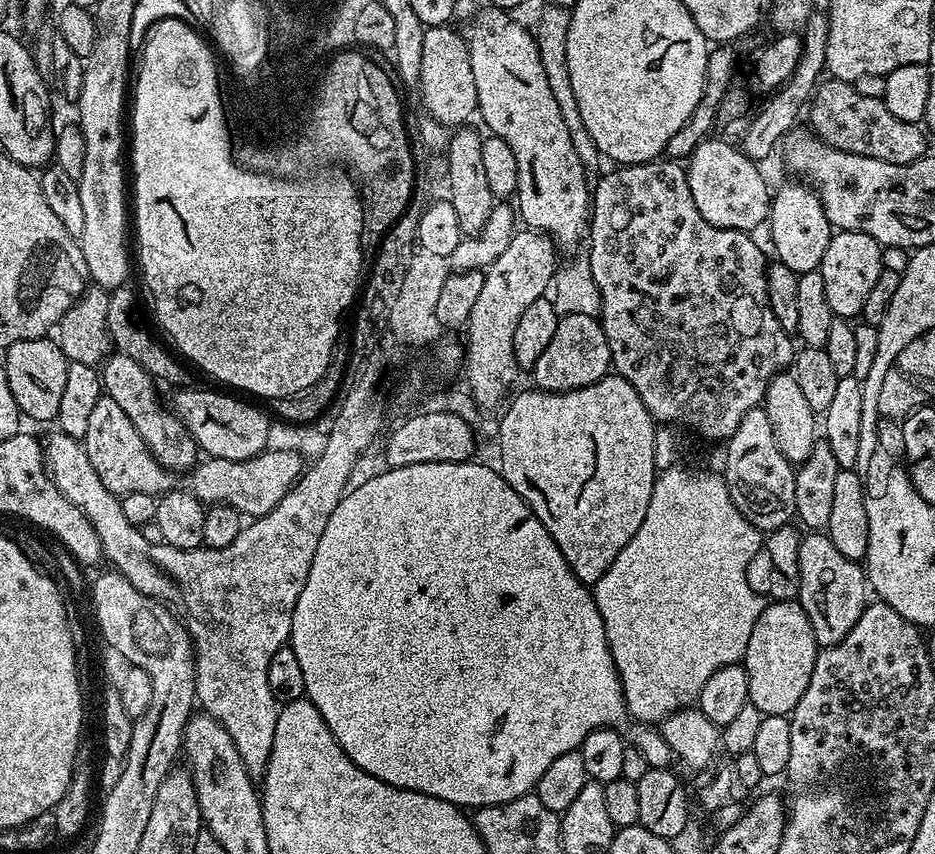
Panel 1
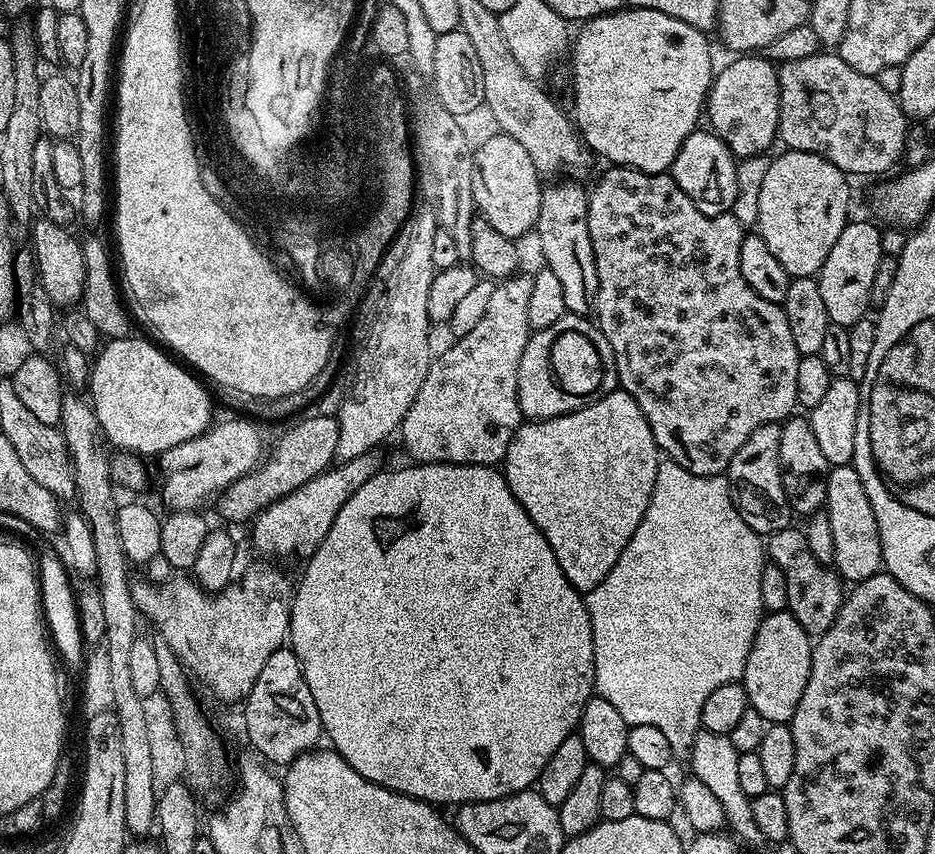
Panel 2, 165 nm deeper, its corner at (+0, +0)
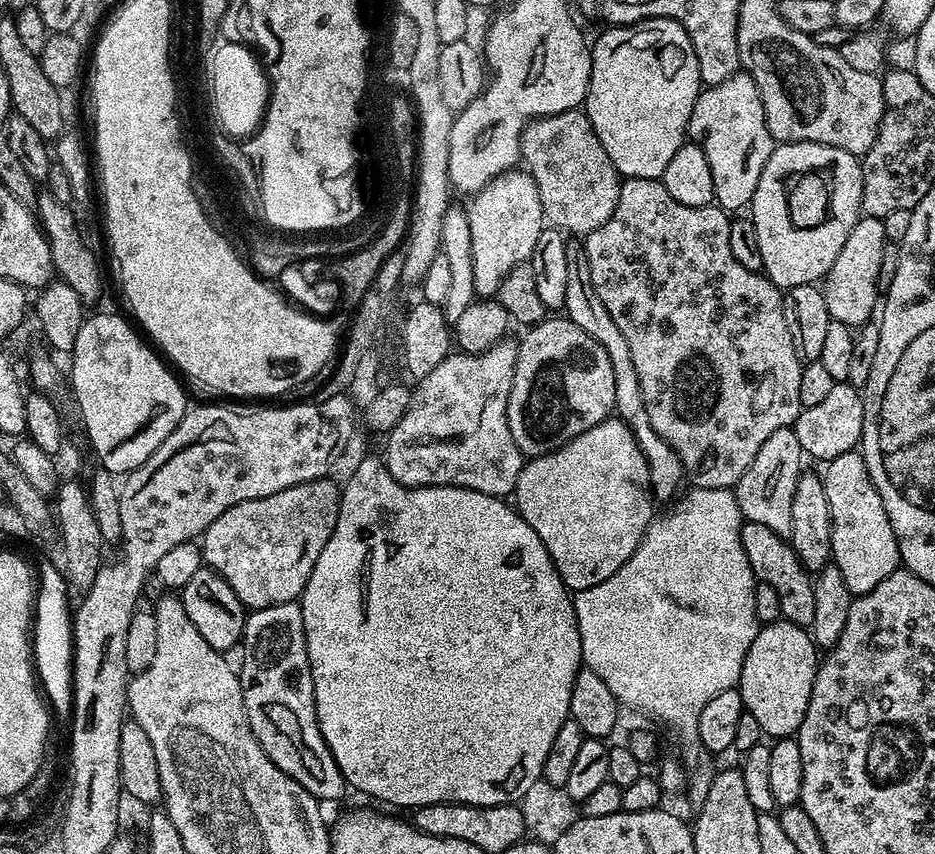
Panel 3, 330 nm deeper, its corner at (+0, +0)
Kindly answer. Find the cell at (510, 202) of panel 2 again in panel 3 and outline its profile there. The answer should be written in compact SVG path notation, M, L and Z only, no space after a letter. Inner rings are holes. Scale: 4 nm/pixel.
M513 170L495 176L471 200L466 215L470 226L474 286L477 297L492 298L512 270L531 261L538 234L542 234L546 227L544 211L538 198L538 186L527 170Z

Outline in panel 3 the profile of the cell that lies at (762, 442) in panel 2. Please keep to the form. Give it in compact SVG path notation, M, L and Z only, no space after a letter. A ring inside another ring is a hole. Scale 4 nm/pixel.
M795 427L774 430L774 434L762 442L758 454L754 454L754 462L750 462L750 470L742 474L734 489L745 521L758 522L758 526L766 526L766 530L774 530L774 534L787 538L790 522L794 518L790 510L794 503L794 486L798 486L802 471L800 460L804 459L802 446L798 446Z

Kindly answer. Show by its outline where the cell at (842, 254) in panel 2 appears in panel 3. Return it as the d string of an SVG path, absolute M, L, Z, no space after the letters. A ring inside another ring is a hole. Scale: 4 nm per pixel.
M861 215L854 230L850 230L838 258L834 258L834 266L830 266L828 275L822 281L826 310L830 310L832 320L856 330L873 319L878 308L878 269L882 267L882 250L889 242L883 219Z

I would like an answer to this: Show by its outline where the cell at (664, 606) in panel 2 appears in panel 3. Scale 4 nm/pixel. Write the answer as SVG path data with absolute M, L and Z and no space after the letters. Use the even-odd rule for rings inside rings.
M689 487L689 492L685 491L671 505L672 508L665 516L657 515L649 524L638 550L626 558L626 562L606 582L598 582L598 586L590 586L586 590L575 593L574 610L578 618L578 634L582 638L582 664L589 668L602 682L606 682L610 694L614 694L617 705L625 709L633 708L636 712L641 712L644 716L649 716L652 720L657 720L660 724L672 728L676 735L676 740L680 743L679 759L684 765L684 775L691 780L692 800L695 805L703 806L706 802L706 794L710 794L710 782L714 782L718 768L712 765L713 753L702 746L702 738L698 738L698 718L702 714L704 707L712 701L715 696L722 694L722 690L730 690L737 687L742 674L742 662L746 662L746 653L750 651L750 642L761 630L760 619L754 614L754 590L758 583L754 570L750 570L750 558L746 558L746 550L742 550L742 528L746 521L740 513L740 507L736 501L735 491L731 488L698 488Z

